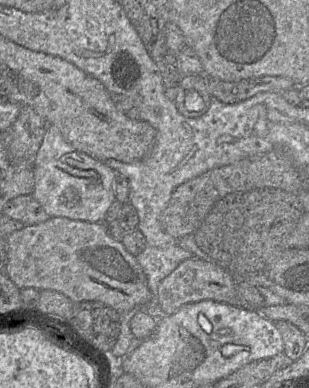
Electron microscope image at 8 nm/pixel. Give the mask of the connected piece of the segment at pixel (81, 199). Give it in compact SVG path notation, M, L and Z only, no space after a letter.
M47 125L33 165L32 196L50 217L99 223L116 200L116 172L103 162L74 148L65 140L57 127Z

